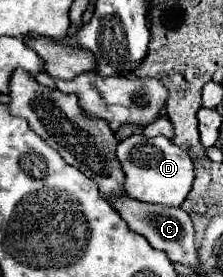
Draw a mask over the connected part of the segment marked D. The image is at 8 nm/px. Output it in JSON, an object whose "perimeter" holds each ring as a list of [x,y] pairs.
{"perimeter":[[[143,134],[129,136],[119,142],[117,158],[123,164],[125,190],[131,198],[165,206],[181,206],[183,200],[187,198],[195,178],[195,166],[191,158],[185,154],[185,150],[181,150],[169,138],[165,136],[147,138]]]}

